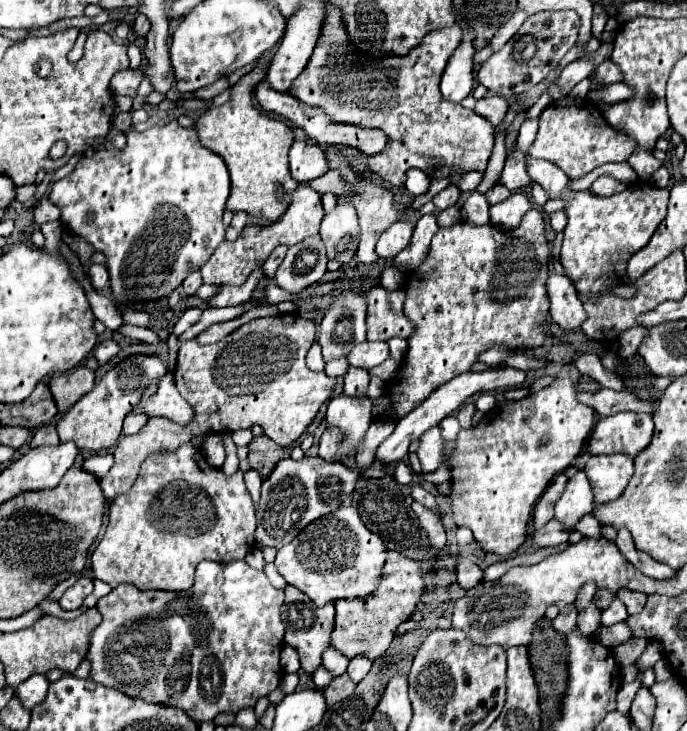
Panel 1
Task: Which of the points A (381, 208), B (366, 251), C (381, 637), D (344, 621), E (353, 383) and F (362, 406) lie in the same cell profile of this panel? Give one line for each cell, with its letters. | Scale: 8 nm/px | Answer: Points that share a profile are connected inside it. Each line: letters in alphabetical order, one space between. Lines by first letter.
A B
C D
E
F

